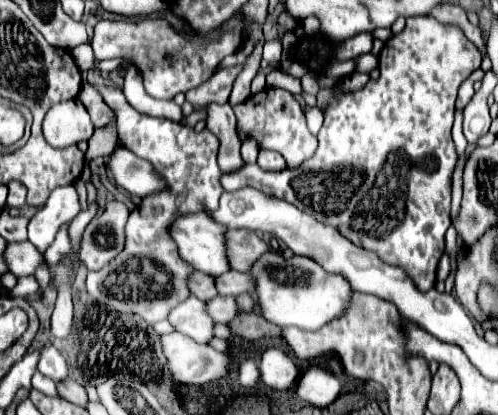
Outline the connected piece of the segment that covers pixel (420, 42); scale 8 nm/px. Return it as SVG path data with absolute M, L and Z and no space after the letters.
M410 16L410 18L406 18L406 28L400 34L394 34L386 42L386 46L382 48L382 54L380 54L380 78L378 80L368 80L368 84L362 90L346 92L346 94L334 94L332 88L318 90L318 94L316 94L316 106L324 114L324 124L322 124L322 128L318 132L318 150L316 150L316 154L312 158L304 160L298 168L292 168L292 170L286 168L286 170L280 170L280 172L264 172L262 168L258 168L258 164L244 164L236 172L222 174L220 184L228 192L234 190L234 188L252 186L252 188L258 188L260 192L266 192L268 196L278 196L278 198L294 204L302 212L308 212L308 214L316 216L318 222L334 226L352 244L376 252L378 258L384 260L386 264L402 268L412 278L412 282L416 284L416 288L420 292L428 292L430 288L434 288L434 282L436 282L436 266L438 266L438 260L442 256L444 234L446 234L448 224L450 224L450 186L452 186L450 184L450 176L452 176L452 170L454 170L456 158L458 158L454 142L452 142L452 136L450 136L452 122L454 122L456 92L458 92L458 86L470 76L470 72L476 70L476 68L480 68L480 60L482 60L480 50L462 34L460 28L456 28L456 26L444 26L444 24L440 24L432 16Z

